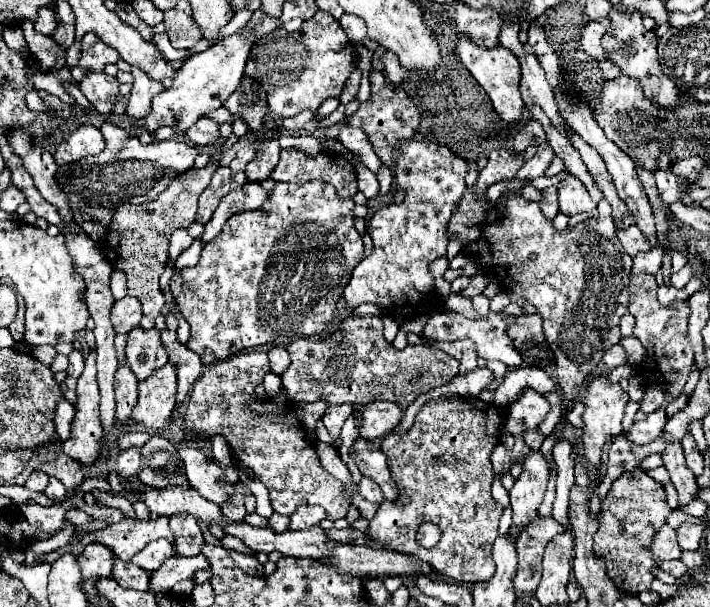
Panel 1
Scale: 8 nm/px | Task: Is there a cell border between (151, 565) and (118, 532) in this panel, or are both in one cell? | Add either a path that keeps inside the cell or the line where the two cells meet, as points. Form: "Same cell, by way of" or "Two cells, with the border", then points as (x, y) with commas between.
Two cells, with the border (131, 560), (134, 556), (136, 556), (137, 553), (140, 553), (149, 543), (152, 543), (157, 539), (165, 538), (172, 542)

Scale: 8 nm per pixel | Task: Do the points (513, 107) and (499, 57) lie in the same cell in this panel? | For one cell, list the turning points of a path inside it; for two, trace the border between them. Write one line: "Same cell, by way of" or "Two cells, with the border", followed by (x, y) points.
Same cell, by way of (505, 90)

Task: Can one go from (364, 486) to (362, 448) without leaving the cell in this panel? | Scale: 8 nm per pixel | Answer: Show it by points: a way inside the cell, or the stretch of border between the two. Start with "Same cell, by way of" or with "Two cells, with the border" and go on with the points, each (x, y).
Two cells, with the border (363, 477), (373, 479), (373, 481), (375, 481), (375, 483), (377, 483), (377, 485), (381, 487), (381, 489), (383, 490), (384, 499)

